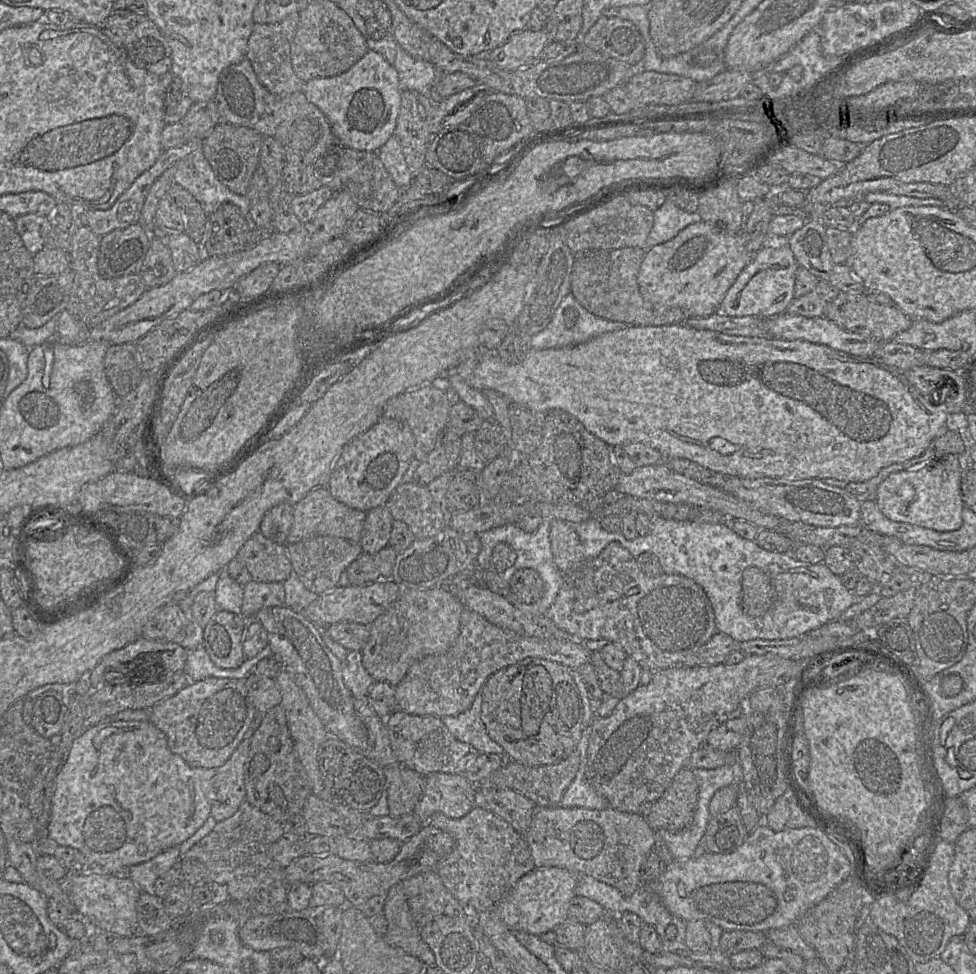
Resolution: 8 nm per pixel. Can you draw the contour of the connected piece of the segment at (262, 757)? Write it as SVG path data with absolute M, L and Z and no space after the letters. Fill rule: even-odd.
M280 704L266 712L260 726L252 735L244 766L244 782L246 800L281 824L301 814L306 799L312 794L307 773L294 750L285 710ZM271 736L277 737L280 741L277 751L271 750L268 746Z

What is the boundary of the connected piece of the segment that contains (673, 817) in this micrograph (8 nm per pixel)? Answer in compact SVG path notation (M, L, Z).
M681 769L660 798L641 805L641 815L654 831L687 829L697 810L698 784L692 769Z

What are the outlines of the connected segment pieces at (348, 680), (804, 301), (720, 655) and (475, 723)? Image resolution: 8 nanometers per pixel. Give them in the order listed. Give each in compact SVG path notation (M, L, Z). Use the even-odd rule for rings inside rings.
M349 651L341 665L343 681L353 697L368 699L369 691L377 681L364 668L361 651Z
M819 281L811 292L799 298L794 298L785 313L789 315L800 315L806 318L822 317L829 303L840 292L828 281Z
M716 633L707 643L699 647L677 666L696 667L725 662L729 654L740 650L741 644L723 633Z
M479 692L469 709L456 716L442 717L441 720L458 741L471 745L479 753L501 756L504 749L489 737L481 719L481 705Z

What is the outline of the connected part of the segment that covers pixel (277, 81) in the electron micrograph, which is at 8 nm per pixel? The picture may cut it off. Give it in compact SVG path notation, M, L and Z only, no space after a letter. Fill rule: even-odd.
M293 12L276 23L254 23L247 43L246 58L250 61L258 80L270 93L279 97L302 91L305 83L296 76L290 56L299 13Z

